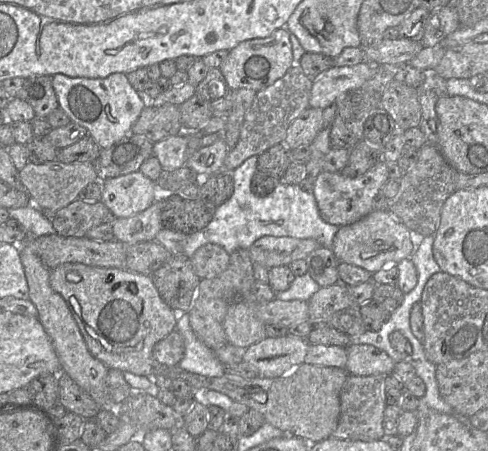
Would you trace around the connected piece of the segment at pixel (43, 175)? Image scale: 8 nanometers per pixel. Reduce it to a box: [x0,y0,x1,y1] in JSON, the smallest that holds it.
[19,159,99,211]

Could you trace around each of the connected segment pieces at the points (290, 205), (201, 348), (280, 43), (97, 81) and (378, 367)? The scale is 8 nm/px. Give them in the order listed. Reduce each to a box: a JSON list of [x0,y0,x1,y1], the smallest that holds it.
[[183,156,339,258],[176,312,227,377],[219,28,295,92],[51,73,147,149],[345,344,394,376]]

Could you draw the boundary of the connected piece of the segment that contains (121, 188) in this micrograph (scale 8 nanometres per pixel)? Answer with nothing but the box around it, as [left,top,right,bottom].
[101,170,159,218]

